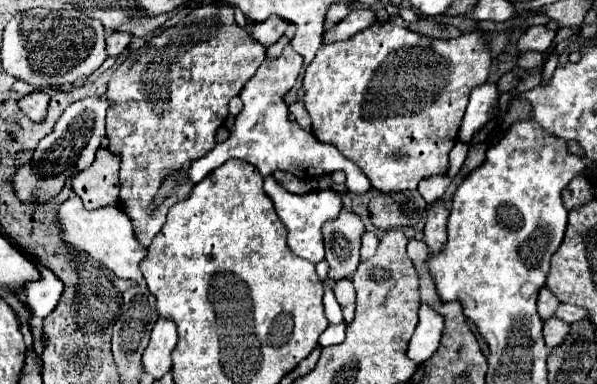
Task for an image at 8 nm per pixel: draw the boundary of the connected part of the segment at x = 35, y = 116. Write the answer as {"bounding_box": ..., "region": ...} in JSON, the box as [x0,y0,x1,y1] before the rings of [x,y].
{"bounding_box":[18,92,50,122],"region":[[[32,92],[18,100],[18,106],[22,108],[22,112],[34,122],[46,120],[48,104],[50,104],[50,94],[46,94],[46,92]]]}

